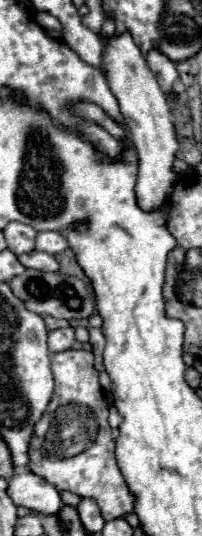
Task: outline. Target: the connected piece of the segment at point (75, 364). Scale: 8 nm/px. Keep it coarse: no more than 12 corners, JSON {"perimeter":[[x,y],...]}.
{"perimeter":[[93,352],[53,354],[29,470],[133,512]]}

